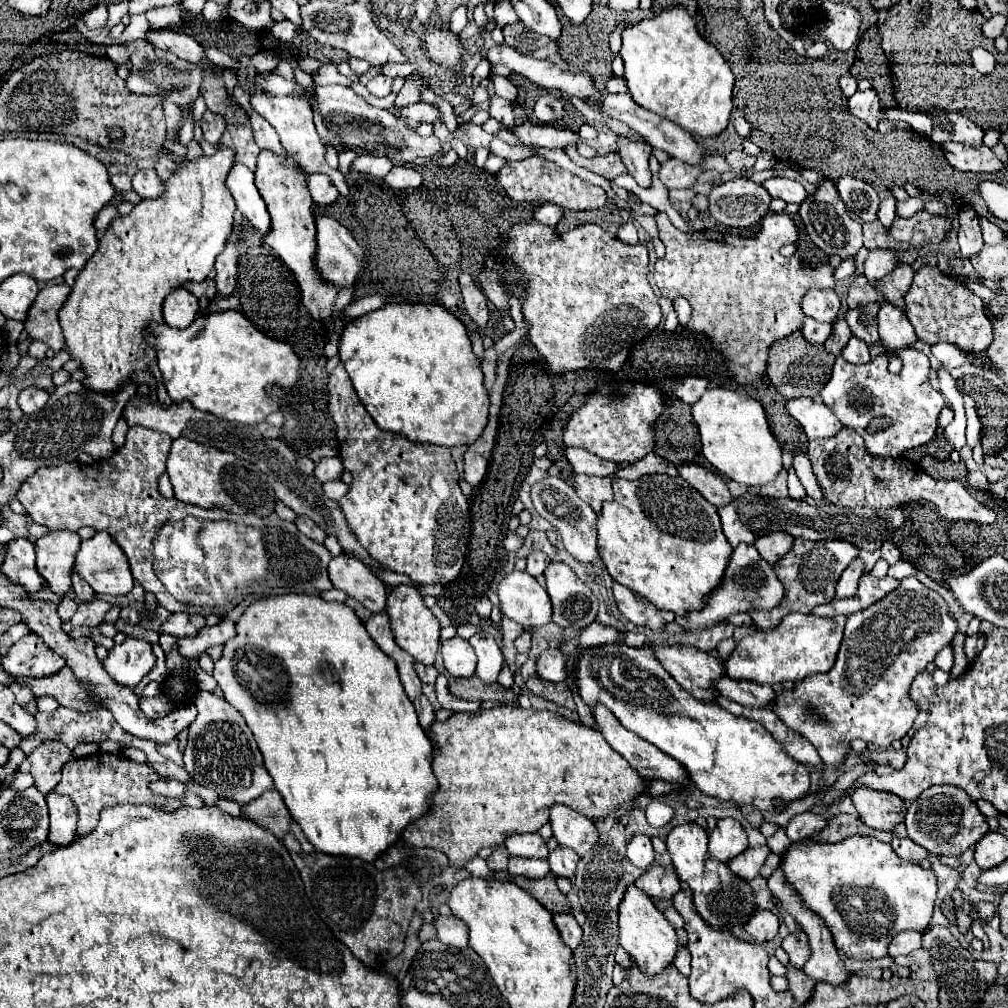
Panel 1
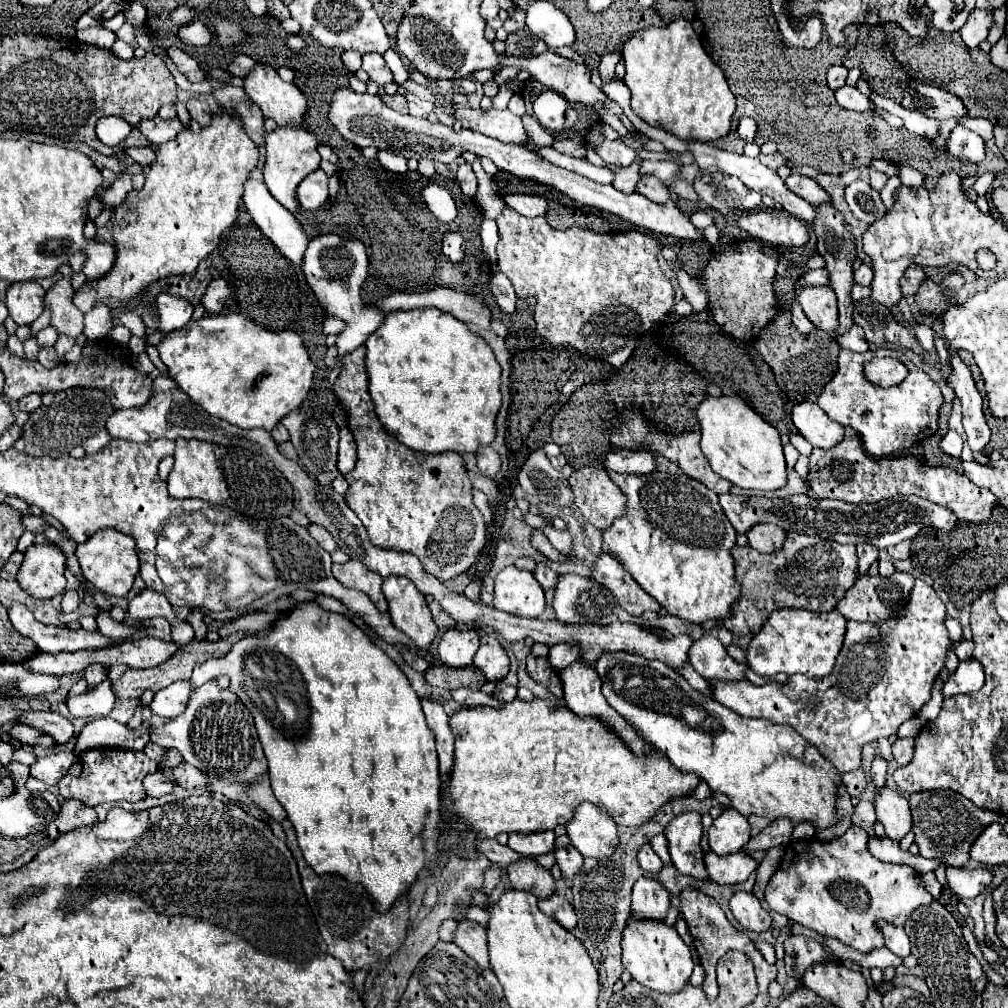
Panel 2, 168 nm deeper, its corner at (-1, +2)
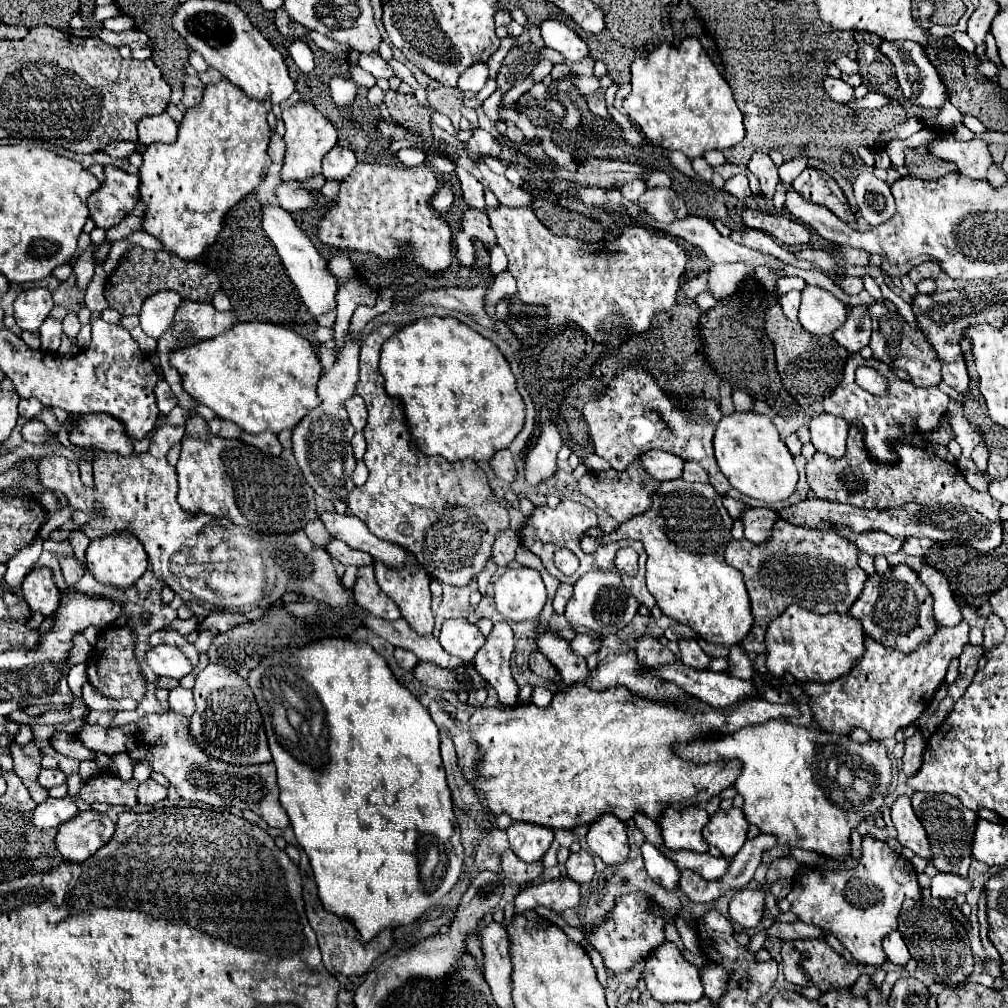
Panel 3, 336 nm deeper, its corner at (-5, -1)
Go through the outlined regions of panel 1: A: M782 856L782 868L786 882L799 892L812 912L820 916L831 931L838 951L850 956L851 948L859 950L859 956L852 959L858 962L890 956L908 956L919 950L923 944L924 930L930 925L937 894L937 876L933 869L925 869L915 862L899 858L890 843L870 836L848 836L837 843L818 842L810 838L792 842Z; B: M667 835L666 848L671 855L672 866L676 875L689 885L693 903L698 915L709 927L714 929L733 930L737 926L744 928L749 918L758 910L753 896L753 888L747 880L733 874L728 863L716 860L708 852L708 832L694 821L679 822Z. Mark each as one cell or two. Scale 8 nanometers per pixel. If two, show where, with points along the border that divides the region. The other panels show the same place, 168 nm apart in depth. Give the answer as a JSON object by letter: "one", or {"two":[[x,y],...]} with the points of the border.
{"A":{"two":[[921,932],[913,930],[900,931],[890,940],[887,946],[888,954]]},"B":"one"}

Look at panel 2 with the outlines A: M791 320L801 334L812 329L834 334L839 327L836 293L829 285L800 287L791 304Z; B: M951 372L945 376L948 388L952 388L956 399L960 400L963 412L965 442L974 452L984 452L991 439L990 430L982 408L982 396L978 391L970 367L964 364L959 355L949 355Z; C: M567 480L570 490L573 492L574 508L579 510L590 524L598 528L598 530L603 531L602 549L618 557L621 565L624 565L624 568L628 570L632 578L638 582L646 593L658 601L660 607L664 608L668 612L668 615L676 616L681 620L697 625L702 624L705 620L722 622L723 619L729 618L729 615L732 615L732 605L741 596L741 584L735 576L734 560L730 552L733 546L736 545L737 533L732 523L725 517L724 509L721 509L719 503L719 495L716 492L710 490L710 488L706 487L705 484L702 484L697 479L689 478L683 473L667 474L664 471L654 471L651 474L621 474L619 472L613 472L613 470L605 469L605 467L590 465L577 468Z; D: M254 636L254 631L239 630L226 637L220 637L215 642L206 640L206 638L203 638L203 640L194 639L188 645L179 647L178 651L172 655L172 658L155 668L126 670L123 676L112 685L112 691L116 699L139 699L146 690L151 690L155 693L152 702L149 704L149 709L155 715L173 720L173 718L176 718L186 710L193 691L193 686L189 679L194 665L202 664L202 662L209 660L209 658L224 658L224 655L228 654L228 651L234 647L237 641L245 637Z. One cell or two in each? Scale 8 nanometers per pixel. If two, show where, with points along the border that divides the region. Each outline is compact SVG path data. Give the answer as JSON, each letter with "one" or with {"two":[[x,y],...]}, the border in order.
{"A":{"two":[[795,298],[805,317],[815,328]]},"B":"one","C":{"two":[[607,469],[607,475],[626,499],[626,509],[622,515],[606,529],[602,530]]},"D":{"two":[[188,680],[173,681],[155,693]]}}

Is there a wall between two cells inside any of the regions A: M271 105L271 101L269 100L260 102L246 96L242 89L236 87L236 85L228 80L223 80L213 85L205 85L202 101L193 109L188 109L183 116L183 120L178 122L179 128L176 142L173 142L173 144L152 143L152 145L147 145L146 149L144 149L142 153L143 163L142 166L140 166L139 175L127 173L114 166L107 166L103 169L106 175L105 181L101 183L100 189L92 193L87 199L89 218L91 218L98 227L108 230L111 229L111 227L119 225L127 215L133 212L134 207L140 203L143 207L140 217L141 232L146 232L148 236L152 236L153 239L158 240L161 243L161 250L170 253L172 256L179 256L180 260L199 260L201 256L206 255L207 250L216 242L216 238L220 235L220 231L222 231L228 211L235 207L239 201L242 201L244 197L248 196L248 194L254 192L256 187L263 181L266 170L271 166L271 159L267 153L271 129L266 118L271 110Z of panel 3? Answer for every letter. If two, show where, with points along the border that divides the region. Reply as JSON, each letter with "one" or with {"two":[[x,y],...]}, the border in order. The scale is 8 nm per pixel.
{"A":{"two":[[139,175],[136,196],[138,202]]}}

